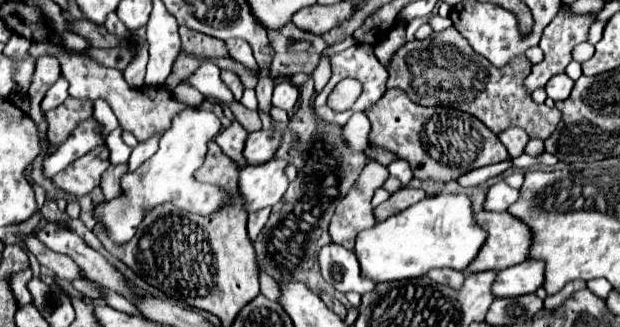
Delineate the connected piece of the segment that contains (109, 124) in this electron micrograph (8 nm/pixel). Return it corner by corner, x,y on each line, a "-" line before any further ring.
95,100
93,118
95,118
97,122
101,122
101,126
103,126
103,134
105,134
105,136
107,136
115,126
119,126
119,122
117,122
117,118
115,118
111,106
109,106
107,102
103,102
103,100

